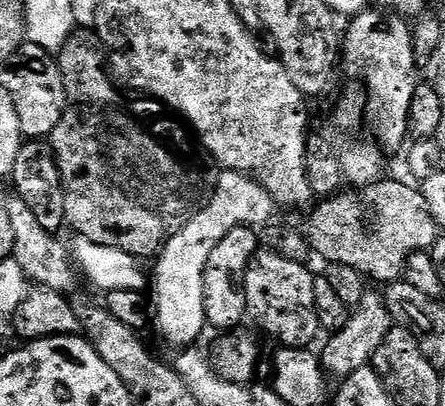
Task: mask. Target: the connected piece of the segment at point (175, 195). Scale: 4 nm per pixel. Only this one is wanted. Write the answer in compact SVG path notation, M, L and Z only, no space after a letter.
M76 30L67 38L63 48L57 52L57 58L59 60L59 68L61 69L61 77L65 81L67 108L64 115L67 116L67 119L61 117L57 129L53 129L53 133L49 136L49 150L54 155L55 163L59 167L62 179L65 213L67 214L66 226L68 228L72 227L76 231L74 234L78 238L88 239L97 245L121 249L125 253L136 257L144 257L143 255L151 255L150 257L158 256L159 252L163 250L163 246L207 204L207 200L210 199L211 194L215 191L215 186L219 180L220 168L205 154L195 132L191 130L179 112L168 107L160 99L154 99L152 95L145 95L134 89L124 89L116 82L112 72L109 70L108 48L94 30Z

